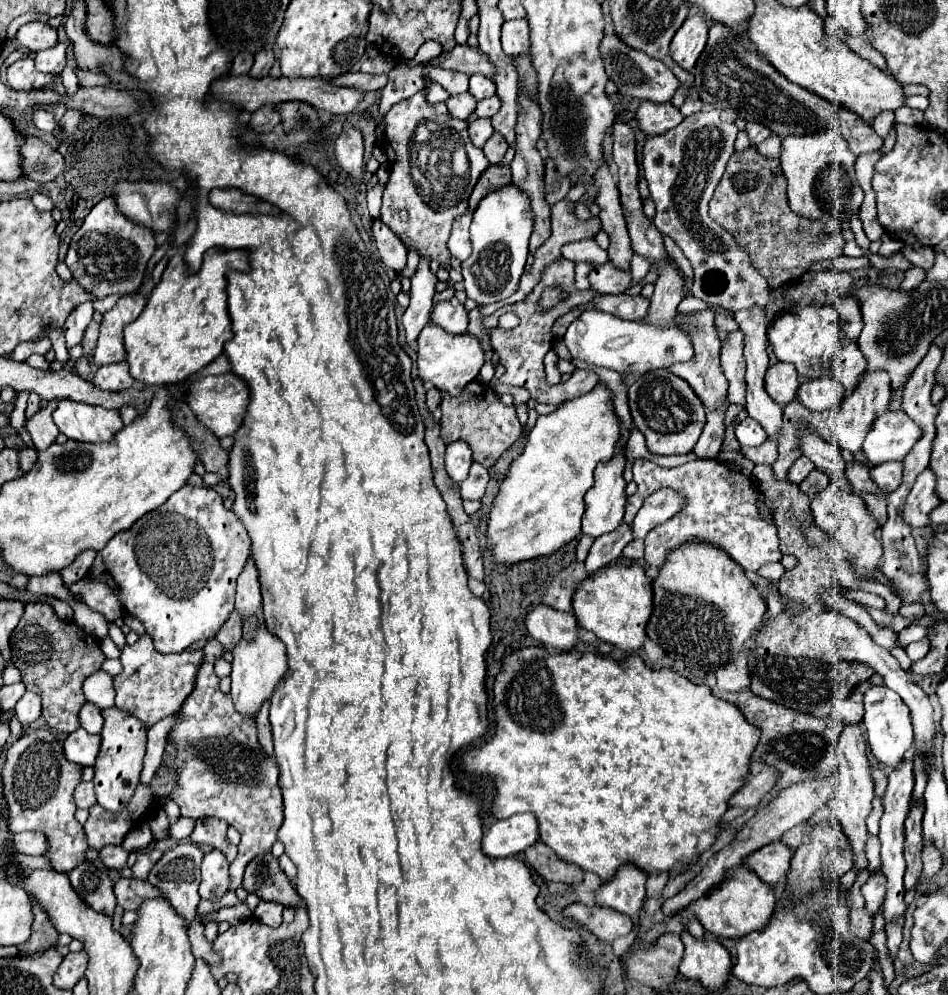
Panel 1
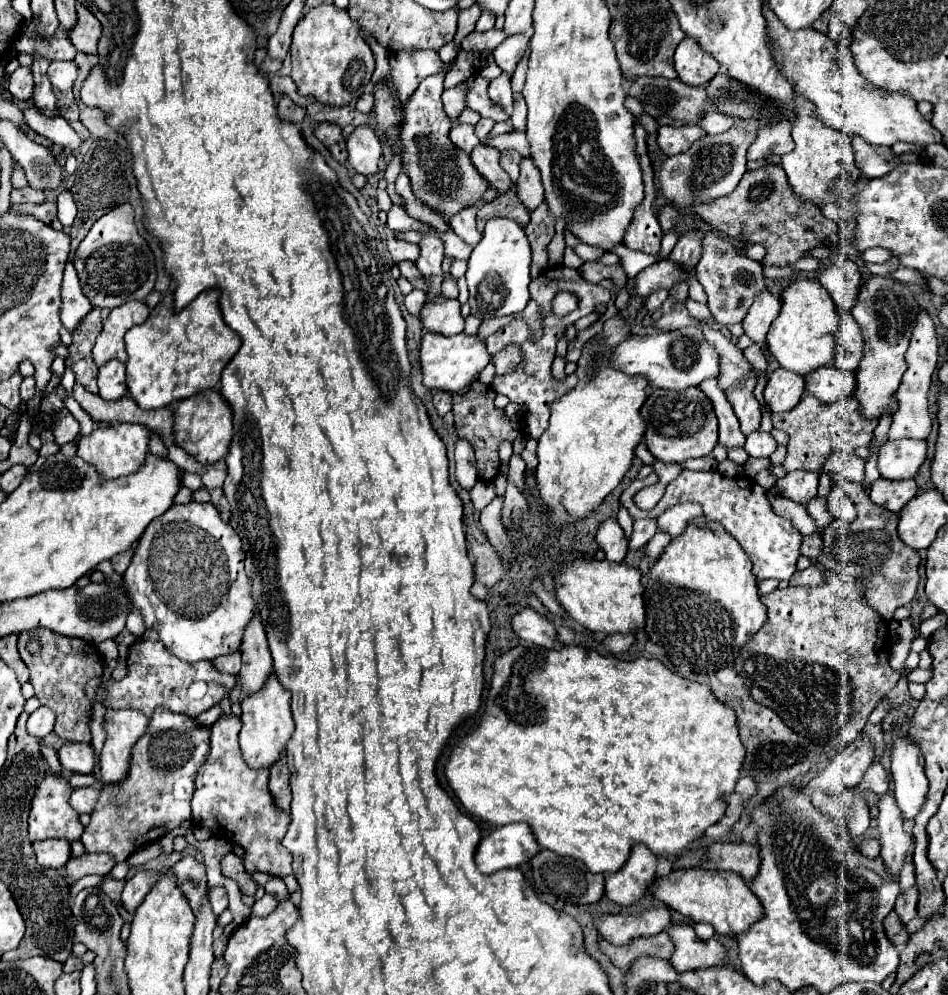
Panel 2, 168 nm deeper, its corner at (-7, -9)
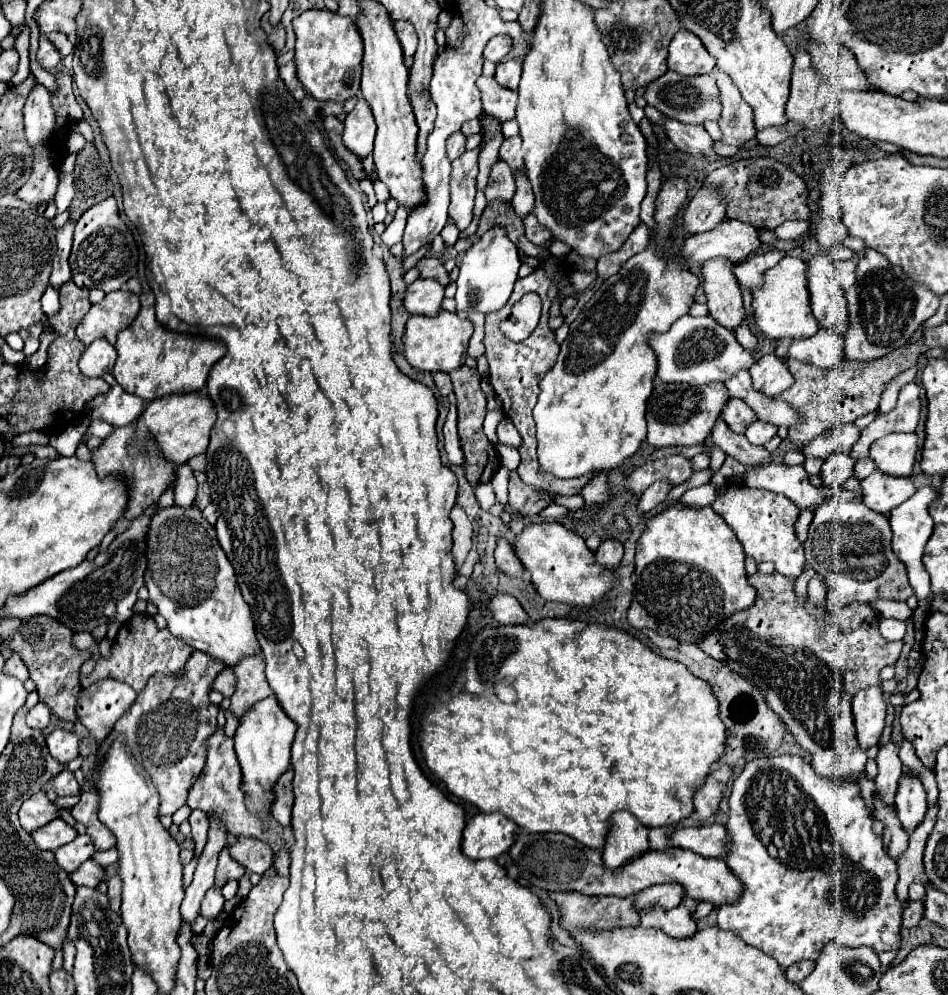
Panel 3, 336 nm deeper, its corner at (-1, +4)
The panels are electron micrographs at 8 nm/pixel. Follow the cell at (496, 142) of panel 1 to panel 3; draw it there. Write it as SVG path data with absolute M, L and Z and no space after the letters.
M506 137L502 147L500 147L500 159L506 161L512 169L520 169L524 165L524 151L522 151L522 139L516 137Z

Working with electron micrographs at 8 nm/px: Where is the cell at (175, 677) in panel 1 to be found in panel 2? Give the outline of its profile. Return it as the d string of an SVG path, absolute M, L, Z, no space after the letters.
M140 640L134 642L128 648L128 668L126 676L122 680L110 680L104 684L106 708L134 708L144 712L148 718L152 716L154 708L166 706L172 712L186 714L186 716L200 716L204 710L218 704L224 696L230 696L230 692L236 686L236 676L220 674L216 668L212 668L210 660L198 660L194 664L186 664L178 660L174 654L170 654L162 642L152 640Z

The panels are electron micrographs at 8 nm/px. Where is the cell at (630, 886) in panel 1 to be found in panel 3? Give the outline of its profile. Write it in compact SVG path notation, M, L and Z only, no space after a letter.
M624 811L612 815L612 827L602 849L604 865L610 871L630 863L630 859L636 859L648 849L648 827L644 827L634 815Z

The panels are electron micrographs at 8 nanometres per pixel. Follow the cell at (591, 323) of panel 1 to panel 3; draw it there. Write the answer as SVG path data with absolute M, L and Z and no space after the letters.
M682 315L672 323L666 333L650 333L648 345L656 353L658 361L658 379L666 383L688 383L688 385L704 385L712 381L726 381L738 369L750 367L754 363L752 355L738 345L732 331L720 327L710 315L706 317L692 317Z

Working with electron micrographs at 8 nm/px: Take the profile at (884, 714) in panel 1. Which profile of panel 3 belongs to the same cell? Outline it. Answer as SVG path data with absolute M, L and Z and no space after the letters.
M902 775L894 799L894 807L898 813L898 819L902 821L904 829L910 833L914 831L926 813L926 791L918 777L914 775Z

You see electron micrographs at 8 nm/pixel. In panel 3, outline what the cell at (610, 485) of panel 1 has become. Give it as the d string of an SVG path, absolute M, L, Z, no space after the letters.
M606 539L596 549L596 561L604 567L618 567L624 555L624 547L618 539Z

